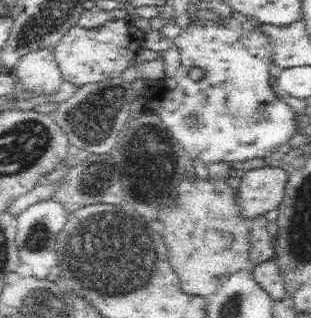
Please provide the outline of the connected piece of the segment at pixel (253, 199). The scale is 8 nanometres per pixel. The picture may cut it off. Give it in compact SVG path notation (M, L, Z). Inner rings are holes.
M270 162L261 168L245 172L238 192L244 215L249 221L253 216L266 214L279 208L288 184L288 169Z

